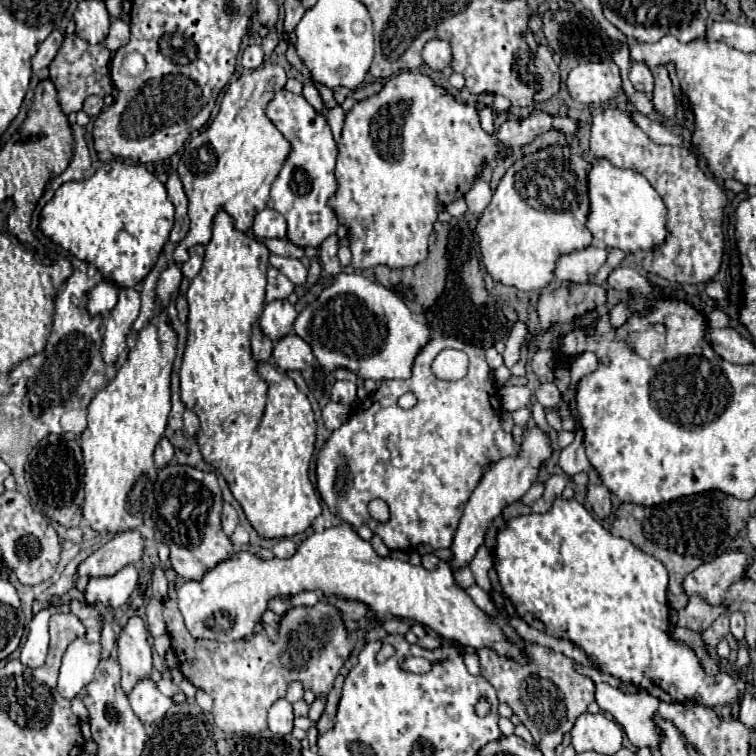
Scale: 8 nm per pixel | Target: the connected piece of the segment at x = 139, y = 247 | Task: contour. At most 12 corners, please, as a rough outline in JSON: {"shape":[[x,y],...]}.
{"shape":[[144,167],[64,183],[40,231],[136,287],[174,225]]}

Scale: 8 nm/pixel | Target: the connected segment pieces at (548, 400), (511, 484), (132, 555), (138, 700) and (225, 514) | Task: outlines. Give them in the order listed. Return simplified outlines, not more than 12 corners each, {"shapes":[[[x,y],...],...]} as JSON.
{"shapes":[[[540,385],[536,399],[542,407],[556,407],[556,385]],[[532,427],[522,453],[490,467],[472,491],[450,569],[466,567],[490,523],[518,501],[548,461],[550,437]],[[138,531],[114,535],[78,567],[78,577],[114,575],[140,561]],[[150,677],[130,691],[130,705],[142,723],[160,723],[172,707]],[[230,503],[222,509],[222,529],[232,535],[238,513]]]}

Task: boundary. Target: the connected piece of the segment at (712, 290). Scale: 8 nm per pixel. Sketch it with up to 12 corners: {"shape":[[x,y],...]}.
{"shape":[[708,281],[704,291],[710,299],[726,299],[718,281]]}

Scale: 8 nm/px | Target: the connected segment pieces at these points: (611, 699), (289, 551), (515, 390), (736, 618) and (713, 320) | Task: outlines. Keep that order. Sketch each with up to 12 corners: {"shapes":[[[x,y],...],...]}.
{"shapes":[[[598,683],[596,703],[626,729],[632,745],[652,749],[660,735],[648,691],[622,693]],[[280,539],[272,553],[280,559],[294,555],[296,543]],[[504,385],[500,401],[506,411],[528,407],[526,385]],[[730,615],[730,631],[737,642],[744,639],[745,618]],[[720,309],[708,315],[710,327],[728,327],[728,315]]]}

